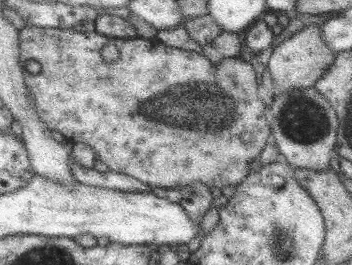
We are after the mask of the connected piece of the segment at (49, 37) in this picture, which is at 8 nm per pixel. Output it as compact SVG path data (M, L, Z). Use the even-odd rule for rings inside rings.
M26 25L20 29L22 66L27 69L27 63L31 59L40 64L41 71L33 74L27 69L27 87L36 99L36 107L39 109L43 121L55 131L61 133L66 139L73 142L88 143L94 147L98 159L105 163L109 169L115 170L126 175L131 175L143 183L152 187L173 189L182 191L190 184L203 183L216 192L227 186L239 186L251 174L252 170L259 163L263 150L269 143L272 127L267 123L265 111L269 108L259 97L259 77L253 65L247 60L244 61L237 57L228 57L223 61L213 63L207 55L201 55L196 51L187 51L176 47L169 47L163 43L159 37L143 37L138 35L136 38L113 38L103 35L97 31L74 31L60 30L59 28L40 28L37 26ZM114 44L121 52L120 56L112 62L107 63L101 55L103 45Z

